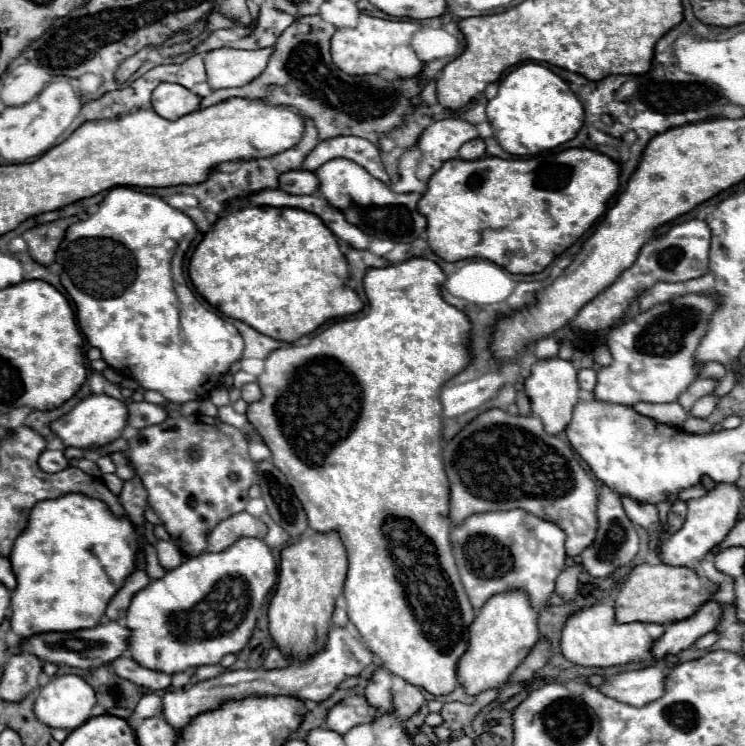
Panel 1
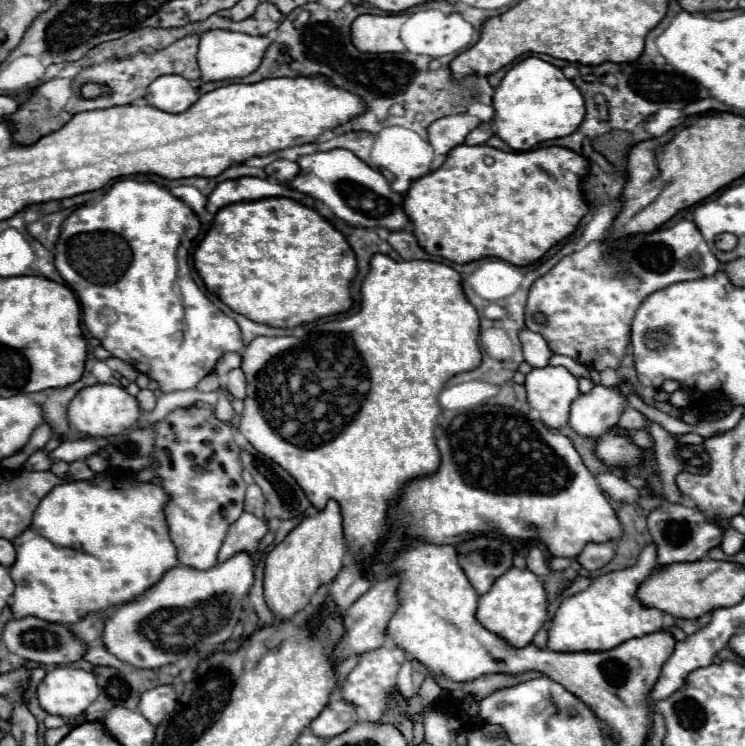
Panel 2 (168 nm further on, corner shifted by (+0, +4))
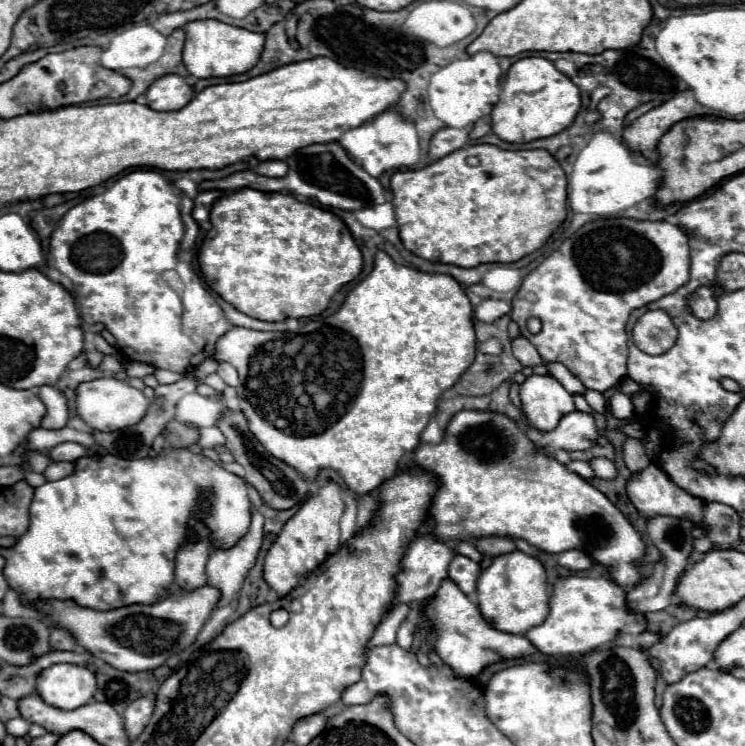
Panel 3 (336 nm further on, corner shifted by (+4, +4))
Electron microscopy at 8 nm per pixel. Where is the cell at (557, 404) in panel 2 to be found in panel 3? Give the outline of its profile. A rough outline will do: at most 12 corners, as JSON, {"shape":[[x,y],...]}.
{"shape":[[553,376],[521,384],[521,410],[549,432],[575,406]]}

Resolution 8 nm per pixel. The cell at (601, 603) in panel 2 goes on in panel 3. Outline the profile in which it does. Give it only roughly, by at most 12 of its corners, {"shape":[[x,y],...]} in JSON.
{"shape":[[565,576],[527,640],[553,658],[641,634],[609,578]]}

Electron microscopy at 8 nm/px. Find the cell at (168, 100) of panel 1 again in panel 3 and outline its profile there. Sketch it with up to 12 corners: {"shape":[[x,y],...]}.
{"shape":[[177,74],[157,78],[145,92],[153,110],[181,110],[193,88]]}

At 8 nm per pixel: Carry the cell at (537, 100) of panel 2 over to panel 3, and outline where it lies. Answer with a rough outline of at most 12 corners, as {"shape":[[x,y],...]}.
{"shape":[[541,56],[517,60],[493,132],[531,142],[563,132],[579,88]]}

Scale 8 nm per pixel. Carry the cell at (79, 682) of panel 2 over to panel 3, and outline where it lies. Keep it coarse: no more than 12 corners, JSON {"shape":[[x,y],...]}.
{"shape":[[53,664],[37,676],[51,706],[75,710],[93,700],[87,666]]}

